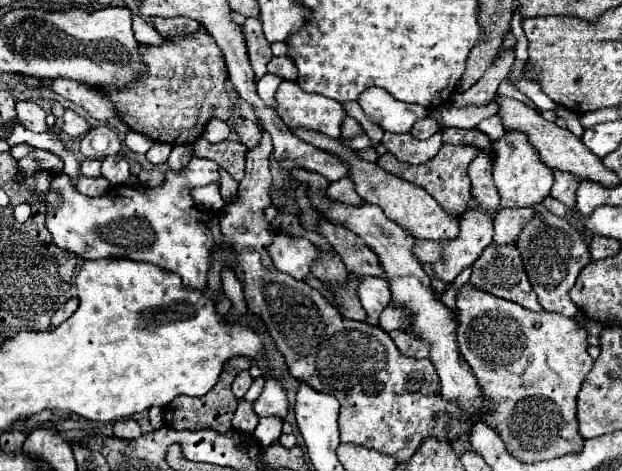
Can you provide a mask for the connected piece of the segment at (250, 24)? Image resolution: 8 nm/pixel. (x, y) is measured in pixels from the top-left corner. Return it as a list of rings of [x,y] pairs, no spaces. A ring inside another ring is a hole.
[[[249,17],[245,21],[243,29],[245,29],[247,49],[249,49],[249,55],[251,55],[251,65],[255,69],[255,77],[261,79],[267,73],[267,63],[273,57],[269,41],[265,39],[265,35],[261,31],[261,21],[257,17]]]

